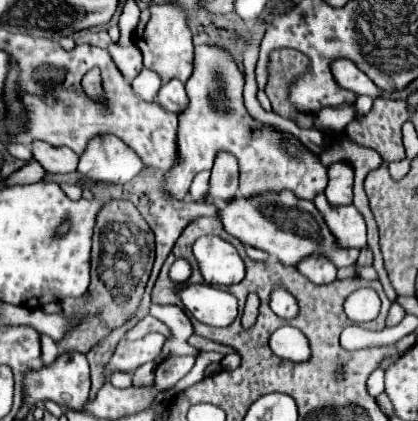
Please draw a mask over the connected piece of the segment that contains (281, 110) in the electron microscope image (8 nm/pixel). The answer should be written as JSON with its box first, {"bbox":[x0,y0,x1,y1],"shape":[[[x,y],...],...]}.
{"bbox":[266,49,308,119],"shape":[[[278,49],[270,55],[270,81],[266,87],[266,95],[272,101],[272,111],[286,119],[296,119],[298,109],[292,107],[288,99],[288,91],[298,75],[308,71],[308,59],[304,53],[294,49]]]}

